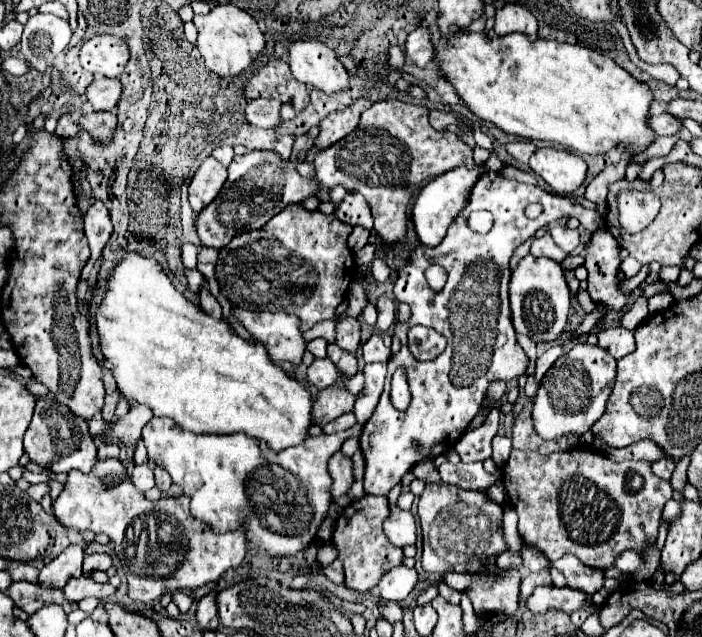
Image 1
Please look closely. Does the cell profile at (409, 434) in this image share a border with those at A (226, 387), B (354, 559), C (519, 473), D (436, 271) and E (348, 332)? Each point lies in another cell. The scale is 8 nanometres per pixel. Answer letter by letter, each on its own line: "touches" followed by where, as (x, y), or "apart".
A: apart
B: touches (376, 495)
C: apart
D: touches (427, 281)
E: apart

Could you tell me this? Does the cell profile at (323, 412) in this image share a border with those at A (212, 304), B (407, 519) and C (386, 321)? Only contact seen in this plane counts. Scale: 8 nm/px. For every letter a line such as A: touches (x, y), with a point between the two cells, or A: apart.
A: apart
B: apart
C: apart

